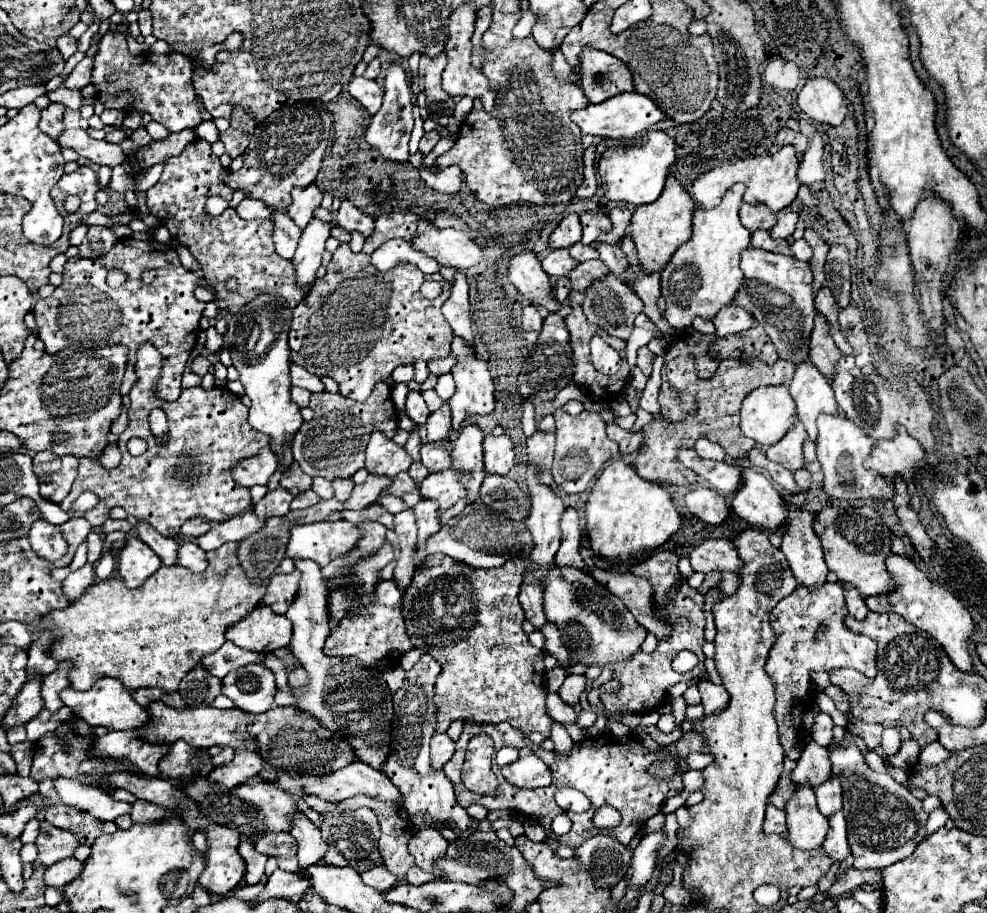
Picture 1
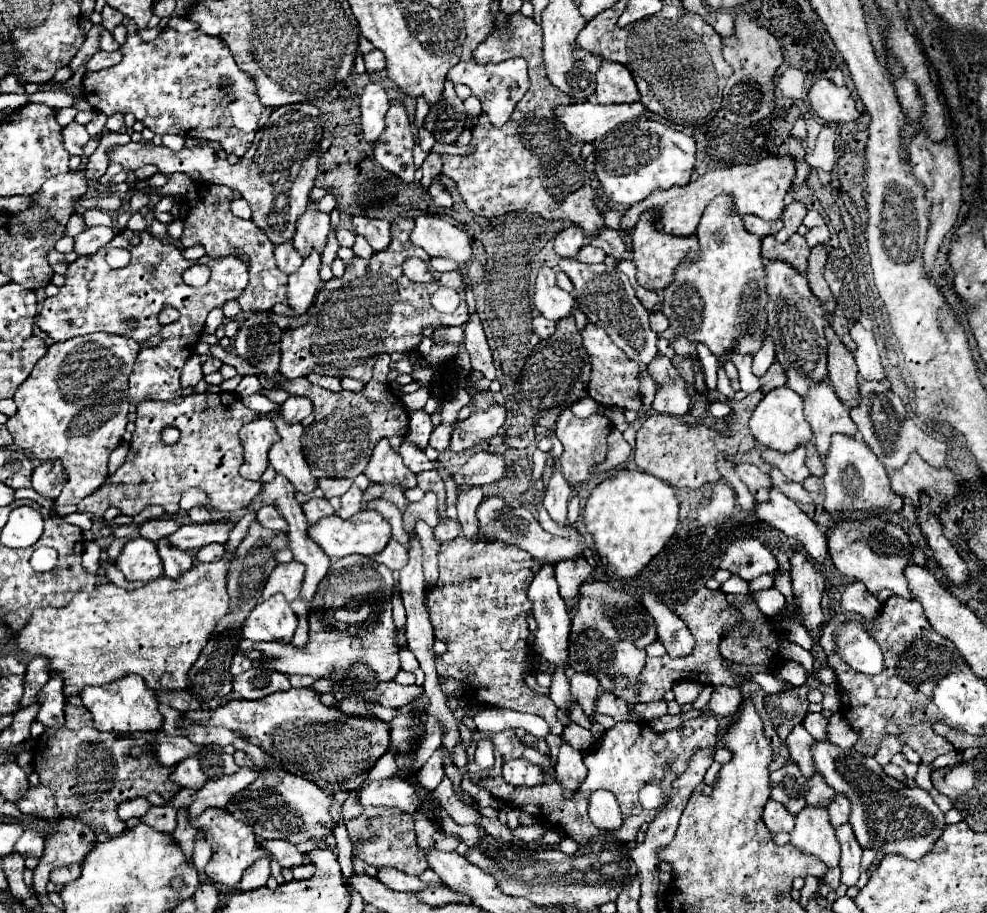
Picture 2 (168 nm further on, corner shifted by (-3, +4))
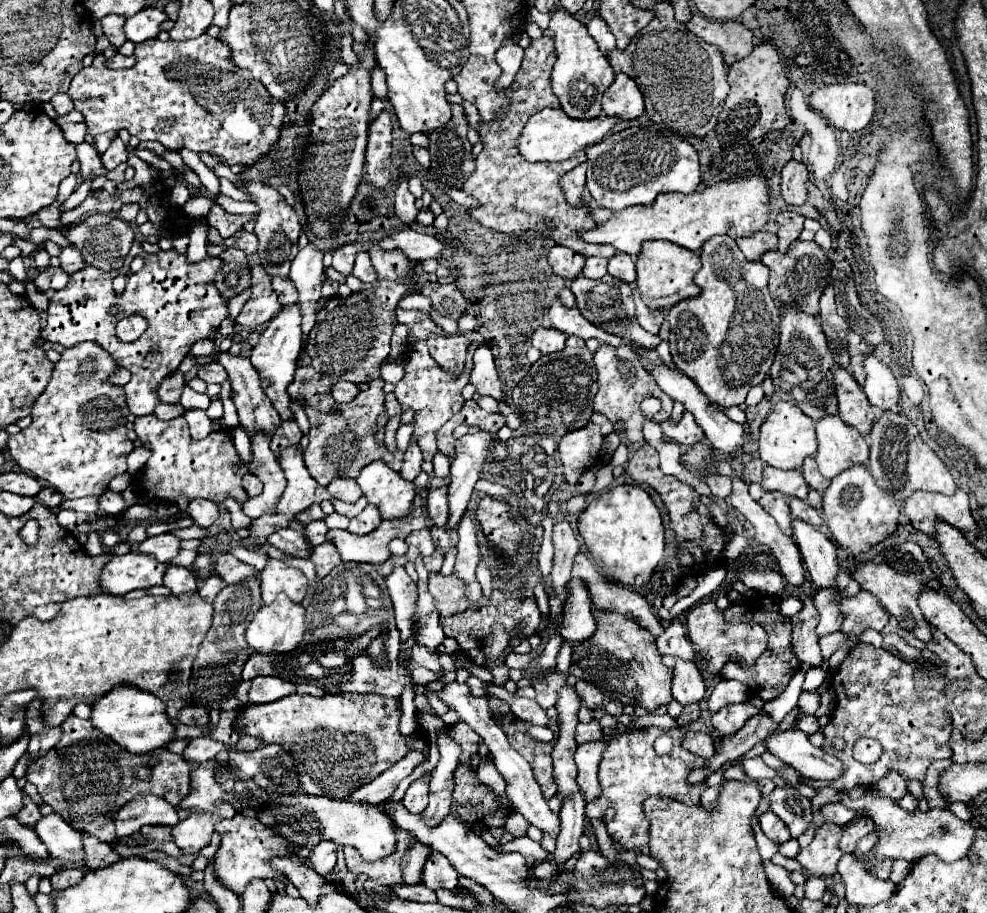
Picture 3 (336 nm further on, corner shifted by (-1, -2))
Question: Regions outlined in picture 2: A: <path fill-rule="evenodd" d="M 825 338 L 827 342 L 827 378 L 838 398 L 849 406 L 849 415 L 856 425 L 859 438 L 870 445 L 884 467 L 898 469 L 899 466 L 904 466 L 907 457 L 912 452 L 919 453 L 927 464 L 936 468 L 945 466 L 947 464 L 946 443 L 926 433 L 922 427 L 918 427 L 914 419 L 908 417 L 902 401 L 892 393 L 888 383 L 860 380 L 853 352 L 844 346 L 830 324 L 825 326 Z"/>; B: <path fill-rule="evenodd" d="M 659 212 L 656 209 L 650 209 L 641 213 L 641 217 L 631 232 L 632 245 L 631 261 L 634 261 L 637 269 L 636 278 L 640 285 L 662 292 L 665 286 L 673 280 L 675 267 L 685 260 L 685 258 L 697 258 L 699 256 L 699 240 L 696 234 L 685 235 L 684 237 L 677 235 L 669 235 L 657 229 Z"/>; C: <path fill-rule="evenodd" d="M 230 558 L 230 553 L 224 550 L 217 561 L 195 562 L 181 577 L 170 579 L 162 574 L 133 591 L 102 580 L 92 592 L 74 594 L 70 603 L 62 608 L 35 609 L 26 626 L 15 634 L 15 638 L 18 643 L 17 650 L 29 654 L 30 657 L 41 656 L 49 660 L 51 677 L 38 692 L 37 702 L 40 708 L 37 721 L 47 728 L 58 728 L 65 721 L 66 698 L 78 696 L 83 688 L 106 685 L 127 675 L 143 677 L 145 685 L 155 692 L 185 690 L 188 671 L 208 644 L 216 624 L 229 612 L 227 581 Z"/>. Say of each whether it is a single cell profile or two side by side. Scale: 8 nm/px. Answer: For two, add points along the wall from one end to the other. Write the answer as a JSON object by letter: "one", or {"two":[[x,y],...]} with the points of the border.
{"A":{"two":[[860,380],[857,386],[856,403],[849,408]]},"B":"one","C":{"two":[[51,674],[59,672],[62,675],[62,690],[65,698]]}}

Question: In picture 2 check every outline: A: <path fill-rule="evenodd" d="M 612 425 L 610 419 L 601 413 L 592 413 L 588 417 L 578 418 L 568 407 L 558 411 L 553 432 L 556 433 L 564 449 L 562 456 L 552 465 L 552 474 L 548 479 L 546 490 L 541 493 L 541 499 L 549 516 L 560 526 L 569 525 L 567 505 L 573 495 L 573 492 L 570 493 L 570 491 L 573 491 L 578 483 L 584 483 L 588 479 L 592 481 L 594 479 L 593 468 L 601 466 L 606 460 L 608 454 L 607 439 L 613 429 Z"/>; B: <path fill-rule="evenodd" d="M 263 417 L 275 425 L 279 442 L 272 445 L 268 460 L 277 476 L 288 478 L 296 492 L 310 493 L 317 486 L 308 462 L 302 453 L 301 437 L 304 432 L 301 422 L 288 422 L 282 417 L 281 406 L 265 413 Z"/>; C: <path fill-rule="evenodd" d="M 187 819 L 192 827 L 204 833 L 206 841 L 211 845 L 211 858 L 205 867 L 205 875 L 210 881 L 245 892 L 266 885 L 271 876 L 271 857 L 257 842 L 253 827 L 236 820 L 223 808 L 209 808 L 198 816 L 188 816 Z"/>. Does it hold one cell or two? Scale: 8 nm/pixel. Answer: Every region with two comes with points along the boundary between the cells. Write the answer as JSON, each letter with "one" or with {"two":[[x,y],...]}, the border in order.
{"A":{"two":[[557,461],[565,480],[573,487]]},"B":"one","C":{"two":[[268,856],[265,855],[258,858],[241,875],[238,888]]}}

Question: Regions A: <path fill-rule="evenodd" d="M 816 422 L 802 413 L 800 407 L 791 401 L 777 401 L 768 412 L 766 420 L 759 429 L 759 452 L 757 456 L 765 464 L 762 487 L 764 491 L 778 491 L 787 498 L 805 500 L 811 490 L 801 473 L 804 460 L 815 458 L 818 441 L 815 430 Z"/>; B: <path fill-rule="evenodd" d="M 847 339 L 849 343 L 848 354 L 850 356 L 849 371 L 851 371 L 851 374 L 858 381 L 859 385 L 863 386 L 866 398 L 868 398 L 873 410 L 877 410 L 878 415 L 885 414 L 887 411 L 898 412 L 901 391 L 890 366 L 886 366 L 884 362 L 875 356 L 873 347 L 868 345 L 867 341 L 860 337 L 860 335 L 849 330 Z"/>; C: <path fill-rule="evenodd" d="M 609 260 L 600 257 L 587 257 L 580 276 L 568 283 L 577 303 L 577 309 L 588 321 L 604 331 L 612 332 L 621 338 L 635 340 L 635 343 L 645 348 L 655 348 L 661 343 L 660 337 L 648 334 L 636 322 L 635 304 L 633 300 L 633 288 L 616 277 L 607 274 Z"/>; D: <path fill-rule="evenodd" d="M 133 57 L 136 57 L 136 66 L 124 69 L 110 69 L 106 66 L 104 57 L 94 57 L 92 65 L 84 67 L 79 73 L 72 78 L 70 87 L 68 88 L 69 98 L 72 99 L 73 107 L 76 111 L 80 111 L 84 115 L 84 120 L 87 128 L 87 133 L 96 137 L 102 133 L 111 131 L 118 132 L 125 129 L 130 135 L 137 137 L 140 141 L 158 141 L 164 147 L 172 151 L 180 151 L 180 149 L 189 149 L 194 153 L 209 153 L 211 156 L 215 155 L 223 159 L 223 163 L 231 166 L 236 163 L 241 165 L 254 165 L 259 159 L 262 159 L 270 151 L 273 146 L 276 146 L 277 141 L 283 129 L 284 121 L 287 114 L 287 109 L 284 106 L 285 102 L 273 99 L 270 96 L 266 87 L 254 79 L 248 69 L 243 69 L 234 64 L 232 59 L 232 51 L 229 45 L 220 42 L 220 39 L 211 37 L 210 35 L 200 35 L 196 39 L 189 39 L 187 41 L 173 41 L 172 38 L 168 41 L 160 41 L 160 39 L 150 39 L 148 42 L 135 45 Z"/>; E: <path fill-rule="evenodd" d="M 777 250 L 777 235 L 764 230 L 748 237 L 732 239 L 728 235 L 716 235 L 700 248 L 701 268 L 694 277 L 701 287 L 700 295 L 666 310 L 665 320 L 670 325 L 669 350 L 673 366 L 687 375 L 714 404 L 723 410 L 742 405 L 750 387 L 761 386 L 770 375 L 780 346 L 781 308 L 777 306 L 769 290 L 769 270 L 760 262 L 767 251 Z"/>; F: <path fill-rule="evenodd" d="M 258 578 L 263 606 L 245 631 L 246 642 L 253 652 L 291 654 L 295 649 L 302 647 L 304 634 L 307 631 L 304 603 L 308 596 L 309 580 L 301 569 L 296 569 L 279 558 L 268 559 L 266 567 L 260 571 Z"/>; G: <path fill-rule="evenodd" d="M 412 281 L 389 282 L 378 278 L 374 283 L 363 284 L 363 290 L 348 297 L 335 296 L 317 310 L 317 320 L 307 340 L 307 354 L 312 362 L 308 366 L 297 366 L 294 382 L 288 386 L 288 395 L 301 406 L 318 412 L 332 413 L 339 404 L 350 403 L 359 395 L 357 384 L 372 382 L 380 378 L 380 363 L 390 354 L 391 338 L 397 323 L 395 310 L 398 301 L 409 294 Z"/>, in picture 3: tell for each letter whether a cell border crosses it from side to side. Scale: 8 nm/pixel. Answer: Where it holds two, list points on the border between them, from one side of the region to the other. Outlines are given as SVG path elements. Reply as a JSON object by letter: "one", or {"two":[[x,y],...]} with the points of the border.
{"A":{"two":[[765,466],[771,465],[782,469],[800,470]]},"B":{"two":[[872,352],[870,351],[863,361],[863,369],[866,373],[863,385]]},"C":{"two":[[581,274],[593,279],[600,278],[606,274]]},"D":"one","E":{"two":[[735,239],[738,249],[749,261],[759,262]]},"F":{"two":[[303,604],[295,602],[283,592],[280,592],[272,602],[263,606]]},"G":{"two":[[356,384],[351,381],[342,380],[333,386],[331,397],[336,405]]}}

